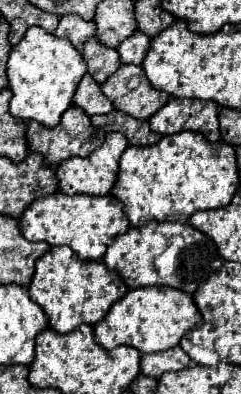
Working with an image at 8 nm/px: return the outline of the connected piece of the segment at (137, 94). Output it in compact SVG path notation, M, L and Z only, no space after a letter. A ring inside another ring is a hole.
M132 63L122 65L114 75L110 75L108 81L102 85L102 91L104 95L108 95L116 109L136 119L152 117L168 97L166 93L152 89L144 77L144 69ZM134 81L138 83L132 85Z

